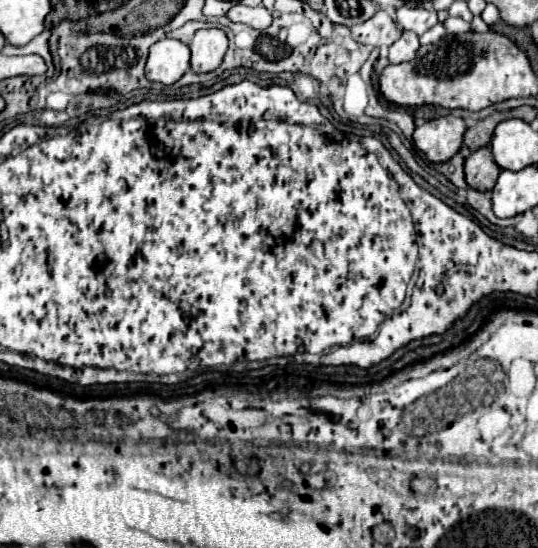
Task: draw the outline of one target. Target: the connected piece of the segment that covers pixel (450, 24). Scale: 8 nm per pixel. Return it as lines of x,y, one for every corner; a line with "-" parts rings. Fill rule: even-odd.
448,17
444,27
446,27
448,33
468,33
470,31
470,23
466,23
460,17

